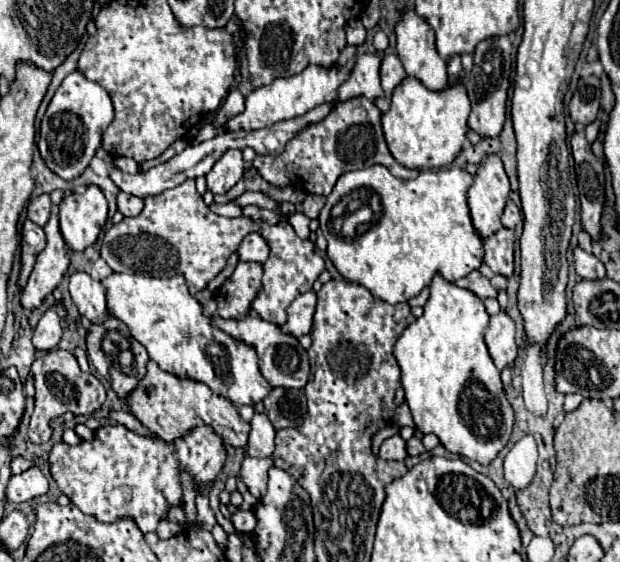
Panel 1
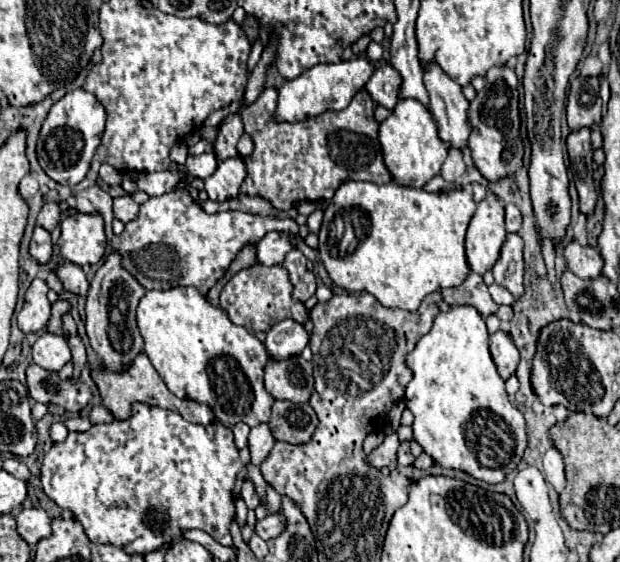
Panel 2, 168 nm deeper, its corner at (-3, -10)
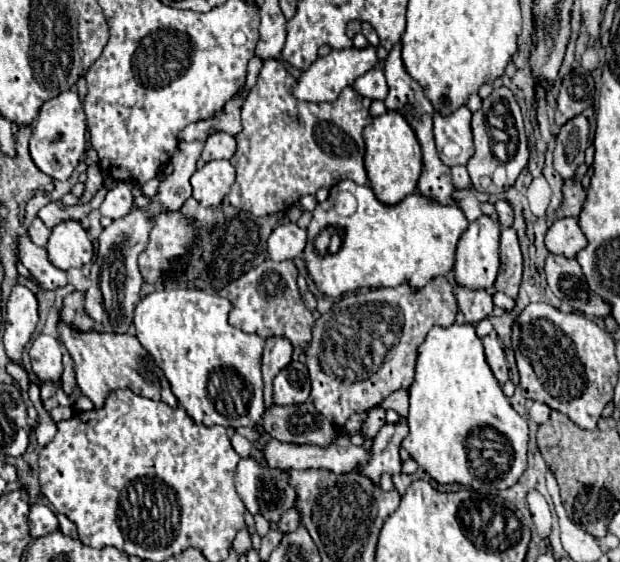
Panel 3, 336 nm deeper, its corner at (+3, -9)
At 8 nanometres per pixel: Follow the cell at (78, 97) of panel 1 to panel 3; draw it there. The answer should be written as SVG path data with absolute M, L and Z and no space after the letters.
M73 90L61 92L57 98L41 106L37 122L33 124L33 136L29 148L35 166L39 170L45 170L45 174L57 180L65 180L71 176L81 156L85 154L85 112L77 92Z

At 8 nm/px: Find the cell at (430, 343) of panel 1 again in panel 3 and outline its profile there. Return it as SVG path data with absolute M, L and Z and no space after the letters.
M451 324L449 328L433 326L419 350L409 400L409 436L401 442L401 446L437 484L463 484L481 494L507 490L517 484L527 468L527 422L511 408L509 398L503 394L499 382L489 370L483 344L471 324Z

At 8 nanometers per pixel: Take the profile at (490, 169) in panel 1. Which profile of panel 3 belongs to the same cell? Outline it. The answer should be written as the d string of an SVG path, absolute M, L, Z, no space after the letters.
M485 214L479 220L471 222L463 232L457 244L457 258L453 268L453 278L459 286L469 290L485 290L495 282L499 272L499 232L501 228L497 226L497 222Z

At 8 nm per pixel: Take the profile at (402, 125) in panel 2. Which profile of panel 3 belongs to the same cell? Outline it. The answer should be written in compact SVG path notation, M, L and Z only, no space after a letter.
M385 112L377 116L365 130L365 170L369 186L379 202L393 206L399 204L405 196L415 192L417 178L421 174L421 146L411 130L411 126L397 112Z

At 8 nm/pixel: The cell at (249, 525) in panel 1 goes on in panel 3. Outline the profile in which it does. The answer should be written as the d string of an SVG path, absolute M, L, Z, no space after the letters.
M293 508L293 510L285 512L285 518L281 518L281 522L275 528L281 532L293 532L299 524L301 524L301 514L299 514L299 510Z

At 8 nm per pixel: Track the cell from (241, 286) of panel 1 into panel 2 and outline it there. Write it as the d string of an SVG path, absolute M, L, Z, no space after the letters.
M253 265L249 269L239 271L231 281L223 287L221 291L221 305L219 305L229 319L235 325L253 329L253 331L269 331L275 323L281 319L295 319L299 323L307 321L307 311L303 303L295 303L291 299L291 283L287 279L287 271L283 271L281 265L275 267L263 267L263 265Z

